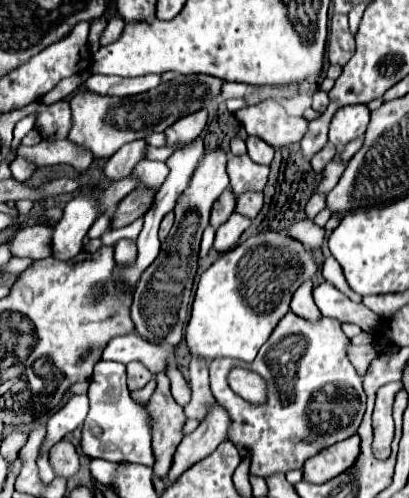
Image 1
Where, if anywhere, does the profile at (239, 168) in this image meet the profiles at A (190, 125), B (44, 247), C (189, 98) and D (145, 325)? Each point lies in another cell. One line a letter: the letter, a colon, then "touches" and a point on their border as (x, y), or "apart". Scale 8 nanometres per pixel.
A: apart
B: apart
C: apart
D: touches (226, 170)

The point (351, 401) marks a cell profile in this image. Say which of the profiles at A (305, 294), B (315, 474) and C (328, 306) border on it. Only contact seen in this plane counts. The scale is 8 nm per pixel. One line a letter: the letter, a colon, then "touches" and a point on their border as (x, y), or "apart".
A: touches (304, 318)
B: touches (326, 448)
C: touches (333, 318)

